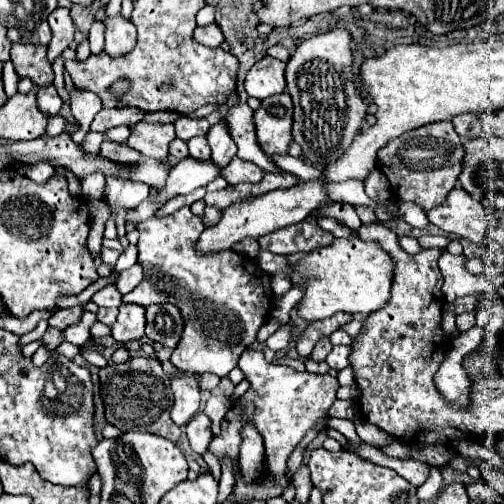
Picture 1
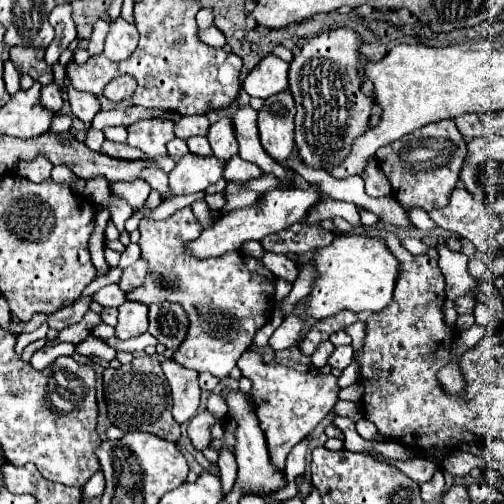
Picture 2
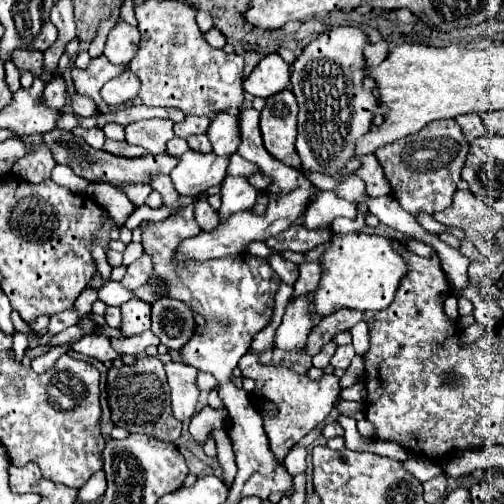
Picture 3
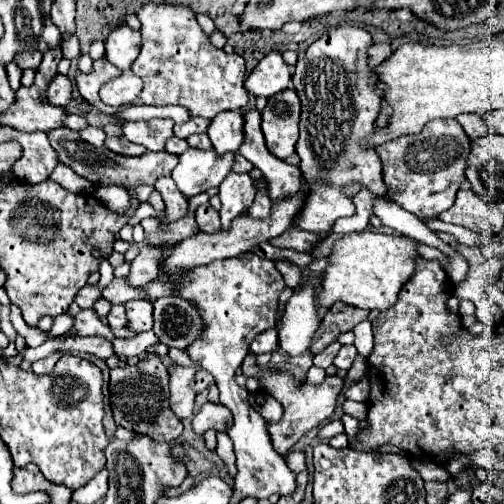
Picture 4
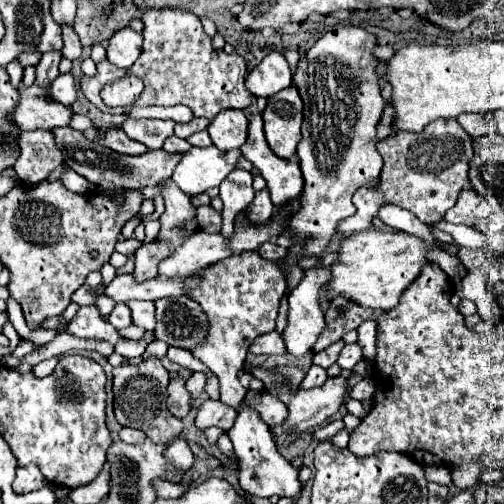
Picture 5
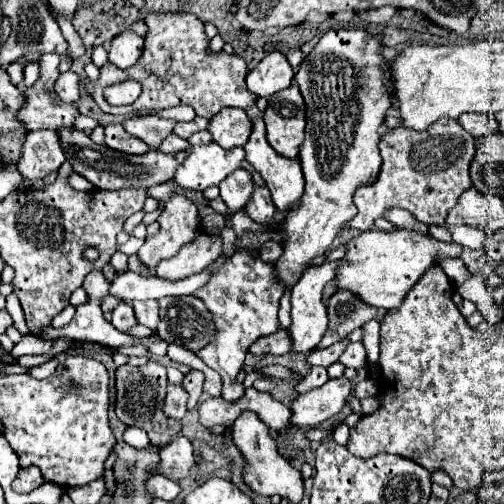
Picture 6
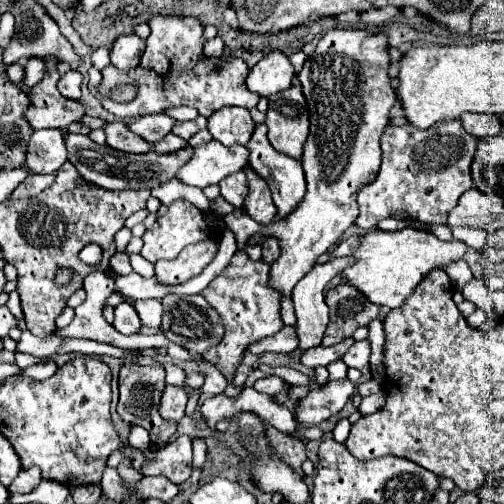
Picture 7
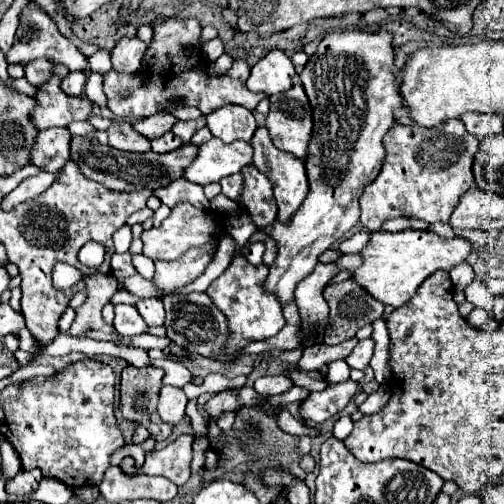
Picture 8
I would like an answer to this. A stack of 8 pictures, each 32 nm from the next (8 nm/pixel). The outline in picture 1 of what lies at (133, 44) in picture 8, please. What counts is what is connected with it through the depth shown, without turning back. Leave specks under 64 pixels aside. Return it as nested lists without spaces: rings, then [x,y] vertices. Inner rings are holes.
[[[120,14],[106,16],[102,24],[106,26],[106,52],[110,56],[122,56],[132,44],[136,44],[136,26]]]

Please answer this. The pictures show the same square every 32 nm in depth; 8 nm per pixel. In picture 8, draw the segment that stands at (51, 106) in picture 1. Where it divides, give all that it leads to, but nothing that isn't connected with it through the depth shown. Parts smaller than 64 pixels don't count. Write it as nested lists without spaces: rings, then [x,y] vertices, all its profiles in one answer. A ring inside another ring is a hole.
[[[68,72],[66,78],[62,78],[60,82],[60,90],[66,94],[66,96],[82,96],[82,88],[84,88],[84,82],[86,82],[86,76],[82,72]]]

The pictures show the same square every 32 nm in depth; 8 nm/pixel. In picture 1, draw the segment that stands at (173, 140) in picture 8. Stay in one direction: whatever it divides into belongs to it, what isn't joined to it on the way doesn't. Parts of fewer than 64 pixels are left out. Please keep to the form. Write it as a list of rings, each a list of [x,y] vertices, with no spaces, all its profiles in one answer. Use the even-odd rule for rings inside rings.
[[[176,138],[176,140],[170,144],[170,156],[176,158],[176,160],[186,158],[186,156],[188,156],[188,146],[186,146],[186,142],[180,140],[180,138]]]

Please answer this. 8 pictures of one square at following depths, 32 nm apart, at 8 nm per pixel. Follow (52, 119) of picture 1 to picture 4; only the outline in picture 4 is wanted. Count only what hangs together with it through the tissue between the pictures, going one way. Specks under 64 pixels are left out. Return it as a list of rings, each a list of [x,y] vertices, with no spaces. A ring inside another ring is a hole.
[[[68,114],[68,116],[64,118],[62,126],[72,128],[72,130],[82,130],[82,128],[86,128],[86,118],[80,116],[80,114]]]

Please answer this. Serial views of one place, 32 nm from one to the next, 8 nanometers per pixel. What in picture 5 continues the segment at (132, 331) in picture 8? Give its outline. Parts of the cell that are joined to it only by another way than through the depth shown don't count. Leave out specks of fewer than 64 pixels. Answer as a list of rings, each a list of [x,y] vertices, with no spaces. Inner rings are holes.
[[[116,304],[114,310],[112,310],[110,316],[108,316],[108,322],[110,322],[116,330],[130,326],[132,320],[128,318],[128,306],[126,306],[126,304]]]

